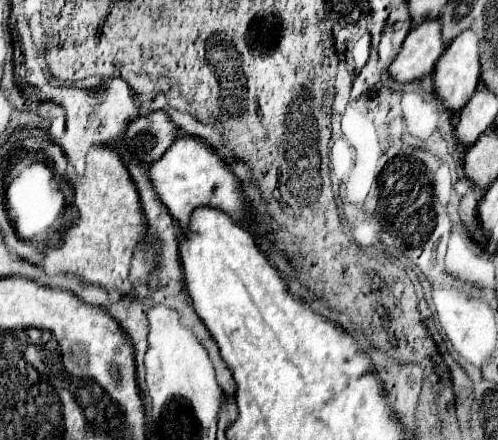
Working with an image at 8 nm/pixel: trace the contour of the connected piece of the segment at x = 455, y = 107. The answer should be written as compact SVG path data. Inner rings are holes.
M467 30L451 42L451 46L445 50L445 54L437 60L437 66L435 66L435 72L433 72L435 94L445 104L447 110L459 112L469 102L469 98L473 96L473 92L479 84L479 70L481 70L479 40L477 40L477 34L473 30Z

